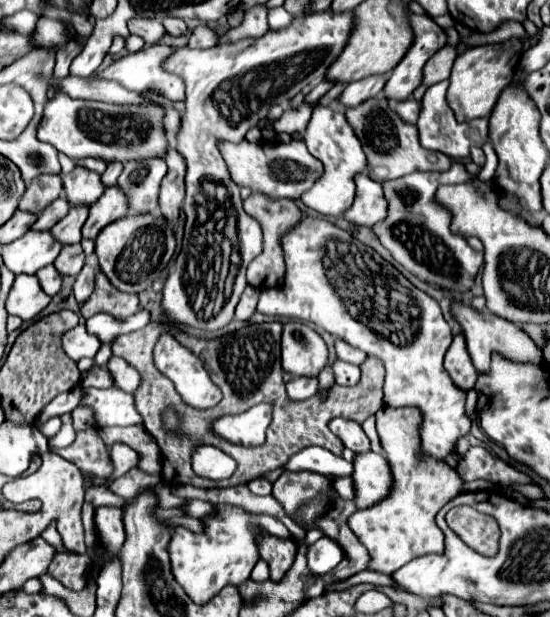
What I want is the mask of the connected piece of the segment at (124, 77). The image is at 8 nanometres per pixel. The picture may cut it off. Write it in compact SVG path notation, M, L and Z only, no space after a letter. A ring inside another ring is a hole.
M153 45L149 49L141 49L137 53L129 53L121 59L117 59L111 67L107 67L105 71L97 71L91 77L93 79L109 79L109 81L117 81L119 85L123 85L129 91L135 93L145 93L145 91L153 91L157 95L163 95L169 101L185 101L185 85L179 77L173 77L171 73L165 73L159 65L161 61L171 53L171 47L165 45Z

